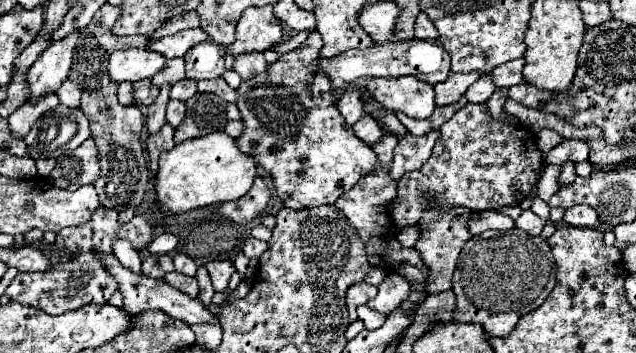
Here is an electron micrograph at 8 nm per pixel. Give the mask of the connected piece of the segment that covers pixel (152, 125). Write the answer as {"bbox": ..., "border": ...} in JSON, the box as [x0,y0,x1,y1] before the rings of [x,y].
{"bbox":[146,86,170,134],"border":[[[160,86],[160,94],[158,94],[158,98],[154,100],[154,104],[148,108],[148,114],[146,114],[148,134],[158,132],[158,130],[166,124],[166,118],[164,118],[164,116],[166,116],[168,98],[170,98],[170,86]]]}

